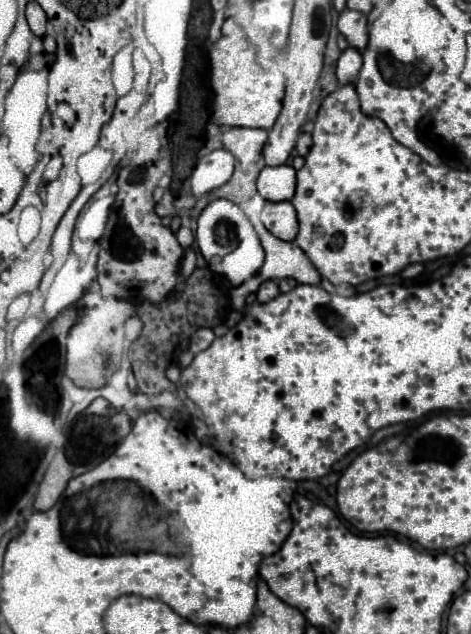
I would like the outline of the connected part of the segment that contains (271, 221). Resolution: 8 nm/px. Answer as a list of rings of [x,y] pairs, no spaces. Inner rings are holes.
[[[265,201],[265,207],[261,211],[261,223],[281,241],[293,241],[297,235],[297,215],[295,207],[289,201]]]

